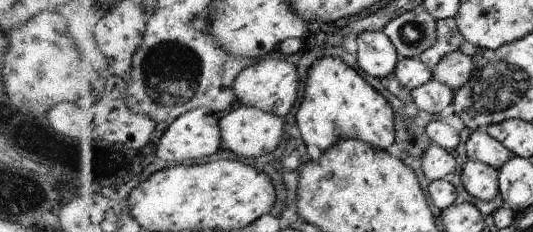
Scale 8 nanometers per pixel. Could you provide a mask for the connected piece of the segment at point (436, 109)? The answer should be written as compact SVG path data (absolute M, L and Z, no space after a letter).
M435 79L412 89L410 93L411 101L415 102L420 110L434 116L437 116L441 111L448 111L454 96L454 90Z

